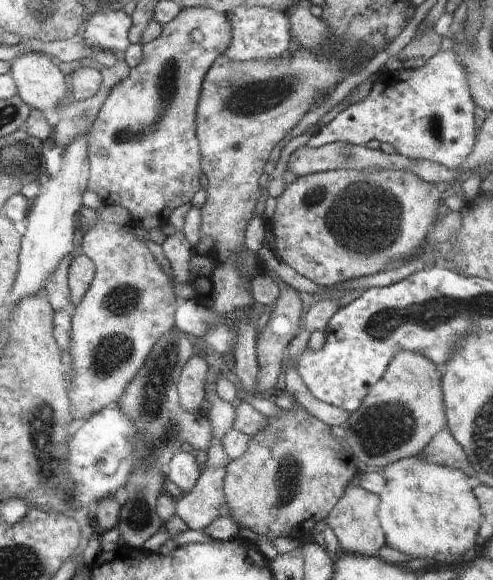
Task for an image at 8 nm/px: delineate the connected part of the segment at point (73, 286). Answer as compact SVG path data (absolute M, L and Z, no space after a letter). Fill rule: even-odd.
M79 252L75 258L70 260L68 287L70 288L71 309L81 303L83 298L85 298L91 281L94 279L95 272L96 266L94 262L83 252Z

